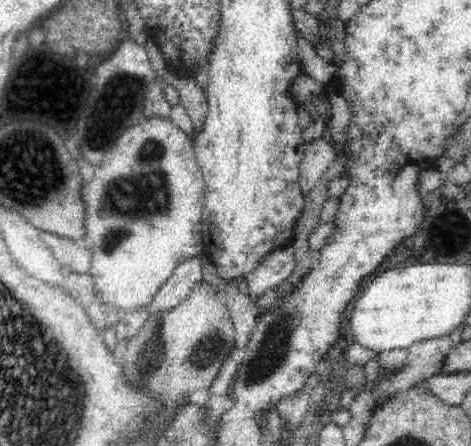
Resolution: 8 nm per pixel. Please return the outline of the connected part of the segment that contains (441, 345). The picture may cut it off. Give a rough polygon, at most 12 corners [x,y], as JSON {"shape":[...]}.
{"shape":[[449,335],[415,342],[403,368],[371,389],[376,408],[436,375]]}

